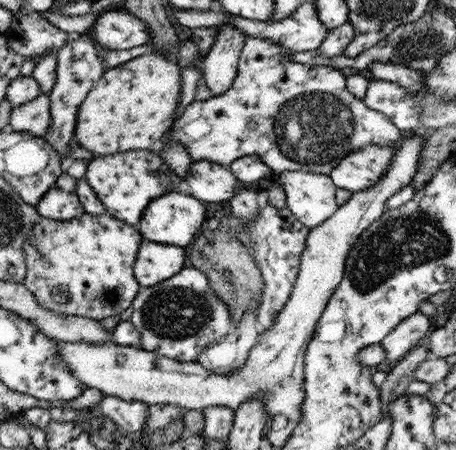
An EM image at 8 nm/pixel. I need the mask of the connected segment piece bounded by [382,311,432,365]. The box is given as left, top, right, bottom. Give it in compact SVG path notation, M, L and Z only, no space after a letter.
M416 312L403 320L387 338L384 338L382 349L386 353L384 364L396 364L402 361L418 344L419 339L428 336L431 330L431 318Z

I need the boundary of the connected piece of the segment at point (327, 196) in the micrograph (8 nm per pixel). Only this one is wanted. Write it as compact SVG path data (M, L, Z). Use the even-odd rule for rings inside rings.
M286 171L279 173L279 182L284 189L284 193L286 193L287 207L310 229L328 220L339 207L335 199L338 188L336 188L329 175Z

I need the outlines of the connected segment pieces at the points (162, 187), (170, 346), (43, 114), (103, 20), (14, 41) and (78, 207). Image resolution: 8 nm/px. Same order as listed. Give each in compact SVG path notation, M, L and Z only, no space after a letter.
M146 149L94 158L88 163L85 179L110 216L136 226L146 206L176 190L184 178L171 169L162 156Z
M196 267L183 268L178 275L174 275L171 279L163 280L162 283L151 287L142 287L135 297L136 304L131 304L132 315L129 321L140 332L140 345L137 348L143 349L145 352L152 352L156 356L170 357L171 360L180 363L196 363L204 348L211 347L212 344L219 342L220 339L232 332L233 317L231 309L212 290L206 274Z
M40 94L32 102L12 107L8 129L18 132L27 132L44 138L52 125L52 116L49 110L49 95Z
M105 10L101 12L92 29L94 40L104 50L130 50L150 42L151 26L139 20L128 10Z
M21 6L5 37L17 53L35 59L44 53L58 54L71 35L50 24L42 13L30 12L27 6Z
M68 173L60 175L55 186L35 207L40 217L61 221L79 218L86 212L79 199L78 180Z

